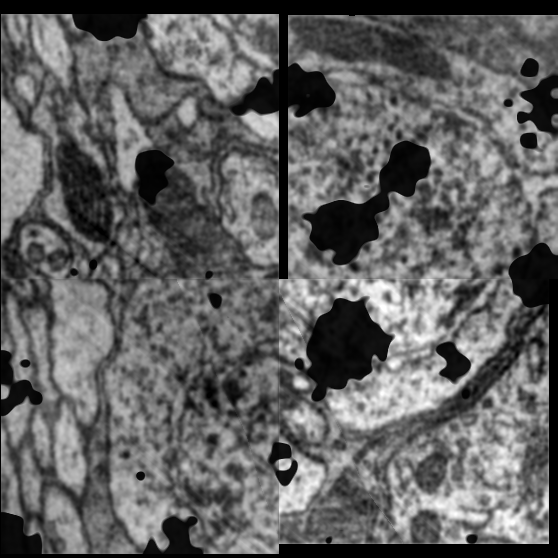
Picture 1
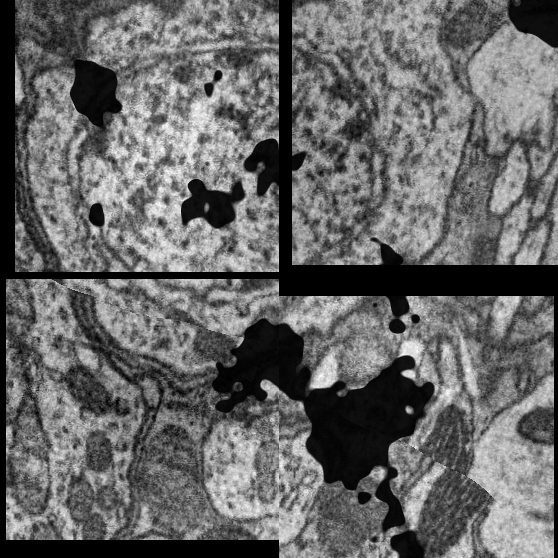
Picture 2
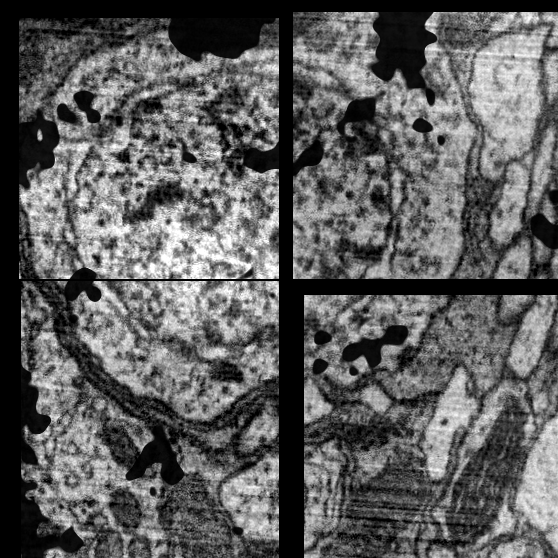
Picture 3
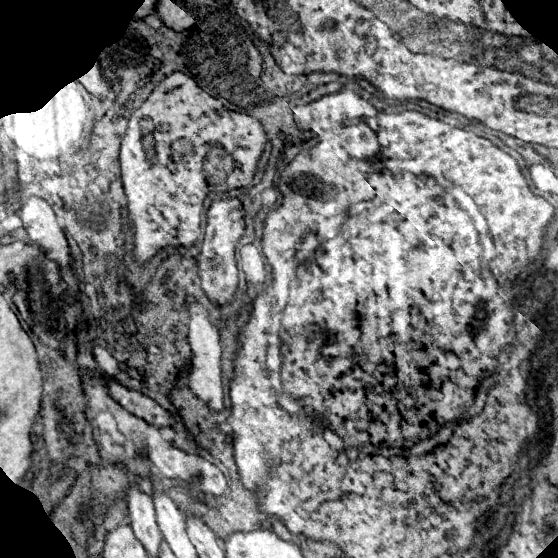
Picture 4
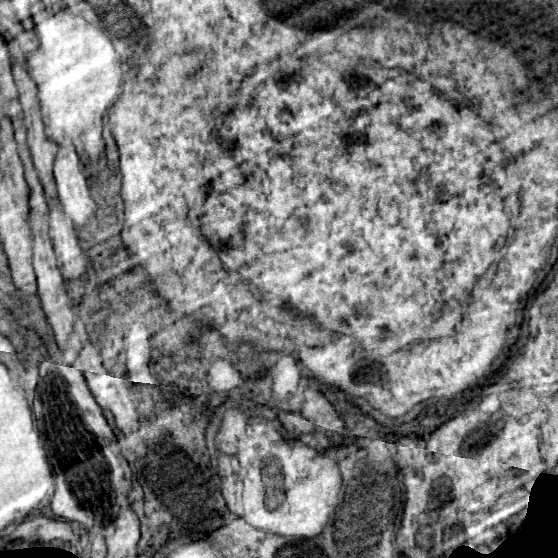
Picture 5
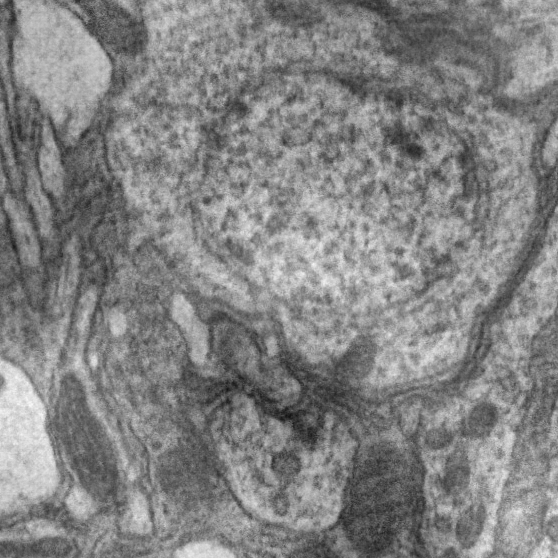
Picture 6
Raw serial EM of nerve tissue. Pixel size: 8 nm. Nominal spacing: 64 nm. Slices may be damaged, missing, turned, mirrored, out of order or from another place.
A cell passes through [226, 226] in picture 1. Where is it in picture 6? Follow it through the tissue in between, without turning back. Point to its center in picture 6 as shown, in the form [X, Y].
[307, 459]

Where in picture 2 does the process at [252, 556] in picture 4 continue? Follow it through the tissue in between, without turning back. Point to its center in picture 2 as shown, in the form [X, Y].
[517, 74]

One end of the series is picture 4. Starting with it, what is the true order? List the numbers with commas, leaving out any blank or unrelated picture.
4, 6, 2, 5, 3, 1

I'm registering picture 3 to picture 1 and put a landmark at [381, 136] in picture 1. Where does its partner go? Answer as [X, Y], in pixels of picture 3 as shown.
[223, 120]

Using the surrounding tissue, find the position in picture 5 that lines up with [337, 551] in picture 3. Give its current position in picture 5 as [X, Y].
[230, 532]

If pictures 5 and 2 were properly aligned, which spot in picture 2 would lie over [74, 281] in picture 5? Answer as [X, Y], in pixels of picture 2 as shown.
[476, 314]

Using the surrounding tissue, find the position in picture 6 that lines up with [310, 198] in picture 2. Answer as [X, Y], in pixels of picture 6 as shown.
[251, 216]

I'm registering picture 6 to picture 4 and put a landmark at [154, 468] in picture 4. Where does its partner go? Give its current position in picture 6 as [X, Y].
[58, 240]

